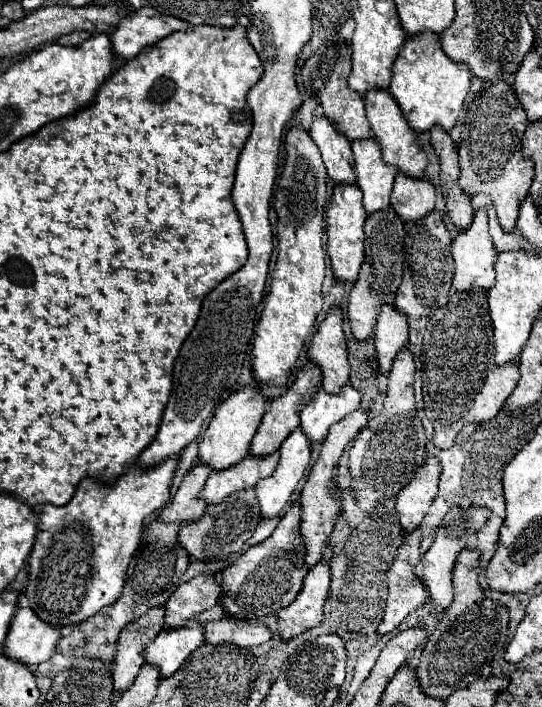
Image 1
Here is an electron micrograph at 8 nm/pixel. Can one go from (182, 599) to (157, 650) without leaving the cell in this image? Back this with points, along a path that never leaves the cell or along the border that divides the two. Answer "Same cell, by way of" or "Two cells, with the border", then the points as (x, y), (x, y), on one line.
Two cells, with the border (163, 629), (170, 630), (171, 628), (181, 628), (181, 626), (186, 626), (187, 624), (191, 623), (192, 619), (197, 618)

